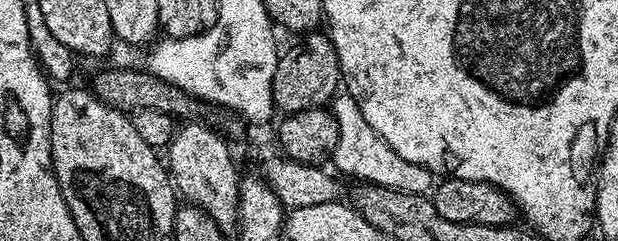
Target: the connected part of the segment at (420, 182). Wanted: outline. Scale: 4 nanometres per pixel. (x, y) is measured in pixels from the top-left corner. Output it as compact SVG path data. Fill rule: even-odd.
M348 94L334 96L331 101L331 111L339 126L339 142L335 146L331 161L332 167L338 173L346 172L347 175L354 176L354 181L357 182L378 184L391 190L410 192L420 196L434 191L434 173L423 166L399 158L399 154L395 154L395 150L391 150L391 146L387 146L387 142L383 142L383 138L379 138L375 130L371 130L367 118L363 118L353 96Z

